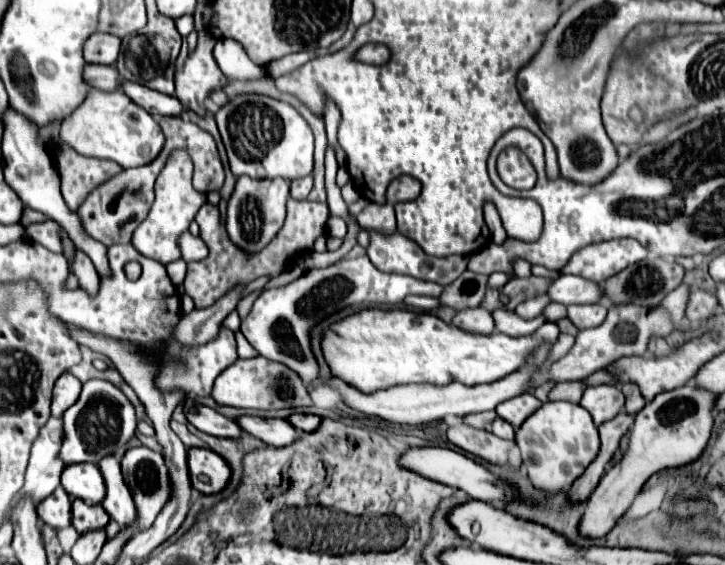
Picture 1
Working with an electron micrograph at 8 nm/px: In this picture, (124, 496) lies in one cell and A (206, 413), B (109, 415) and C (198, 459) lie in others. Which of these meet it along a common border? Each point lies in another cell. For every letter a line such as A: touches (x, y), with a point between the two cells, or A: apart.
A: apart
B: touches (108, 455)
C: apart

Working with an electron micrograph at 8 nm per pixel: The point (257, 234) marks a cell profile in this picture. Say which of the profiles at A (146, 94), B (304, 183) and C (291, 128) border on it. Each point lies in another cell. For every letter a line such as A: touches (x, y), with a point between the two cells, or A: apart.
A: apart
B: touches (289, 189)
C: touches (265, 177)

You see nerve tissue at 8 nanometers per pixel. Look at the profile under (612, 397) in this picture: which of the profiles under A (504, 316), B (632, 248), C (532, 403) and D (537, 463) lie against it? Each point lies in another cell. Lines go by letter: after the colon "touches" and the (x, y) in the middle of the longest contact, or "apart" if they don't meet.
A: apart
B: apart
C: apart
D: touches (588, 413)

